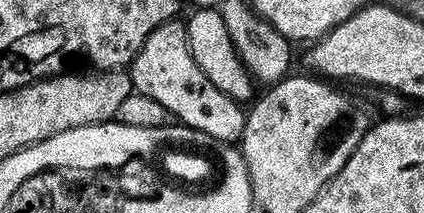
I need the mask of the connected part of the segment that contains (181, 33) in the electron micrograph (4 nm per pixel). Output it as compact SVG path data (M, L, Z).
M174 19L155 27L155 31L151 31L141 44L127 72L136 92L167 107L180 124L203 131L203 135L211 135L211 139L219 139L222 143L240 142L245 130L246 110L223 95L223 91L219 91L219 87L199 71L199 63L195 63L189 50L184 20Z

